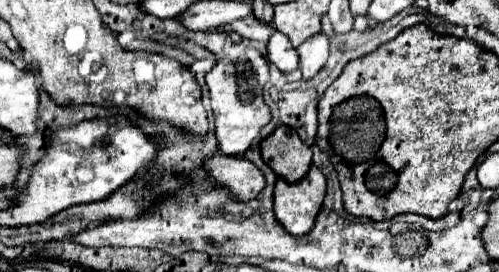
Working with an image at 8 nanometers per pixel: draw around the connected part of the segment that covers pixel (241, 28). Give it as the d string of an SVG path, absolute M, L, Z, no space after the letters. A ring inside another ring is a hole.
M246 16L240 20L234 20L230 24L222 24L218 28L212 28L210 32L238 32L242 38L246 40L258 40L258 42L266 42L270 38L270 34L274 32L274 26L262 26L262 22L258 22L254 16Z

